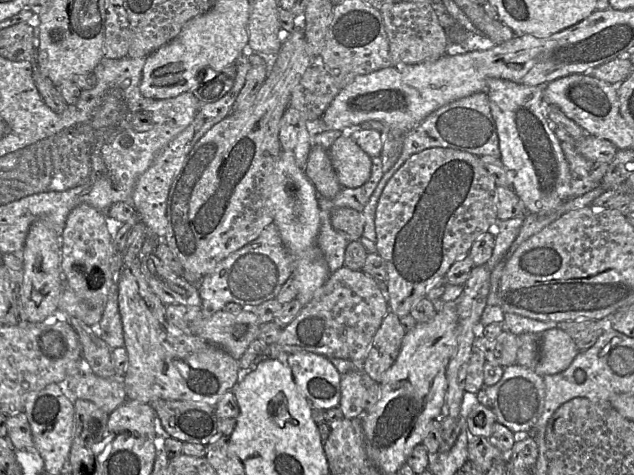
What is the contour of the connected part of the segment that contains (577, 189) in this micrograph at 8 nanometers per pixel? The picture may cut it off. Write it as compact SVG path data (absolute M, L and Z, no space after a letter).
M561 143L564 156L570 169L571 198L579 197L601 184L595 183L590 177L592 162L582 156L573 145Z

